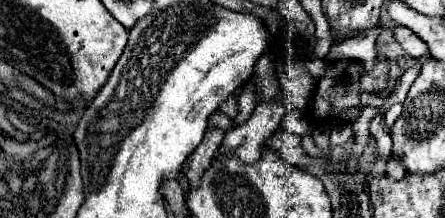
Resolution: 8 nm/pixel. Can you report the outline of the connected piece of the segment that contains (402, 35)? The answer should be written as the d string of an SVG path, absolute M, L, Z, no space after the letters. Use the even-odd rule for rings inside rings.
M396 26L396 28L394 28L394 38L398 40L398 44L400 44L410 56L420 58L420 56L428 54L428 46L424 44L424 40L420 40L416 34L412 34L412 32L410 32L408 28L404 28L404 26Z

